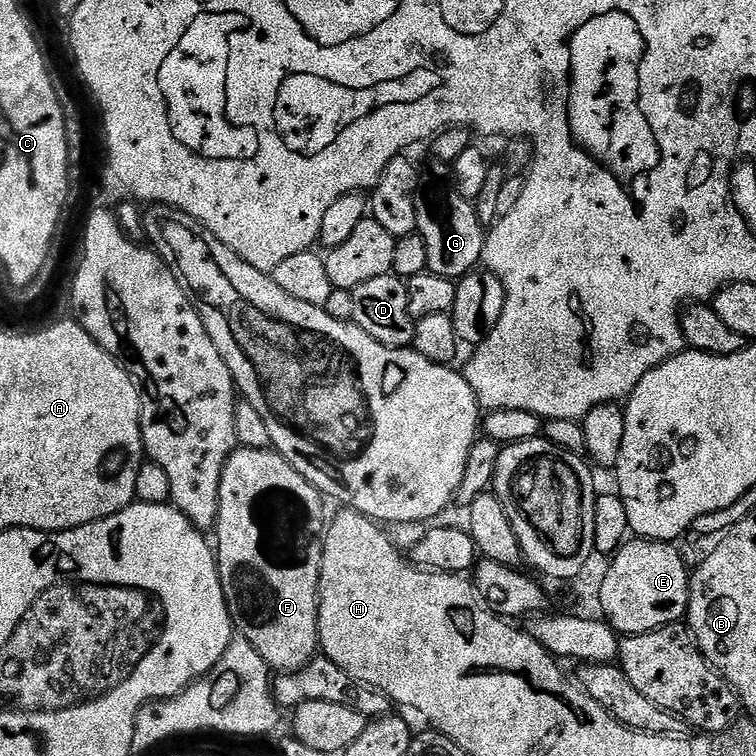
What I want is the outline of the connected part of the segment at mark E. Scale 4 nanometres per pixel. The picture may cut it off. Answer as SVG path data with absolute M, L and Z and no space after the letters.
M632 538L611 557L602 583L599 611L621 637L668 628L687 617L690 568L684 565L676 547L675 543L663 540Z

